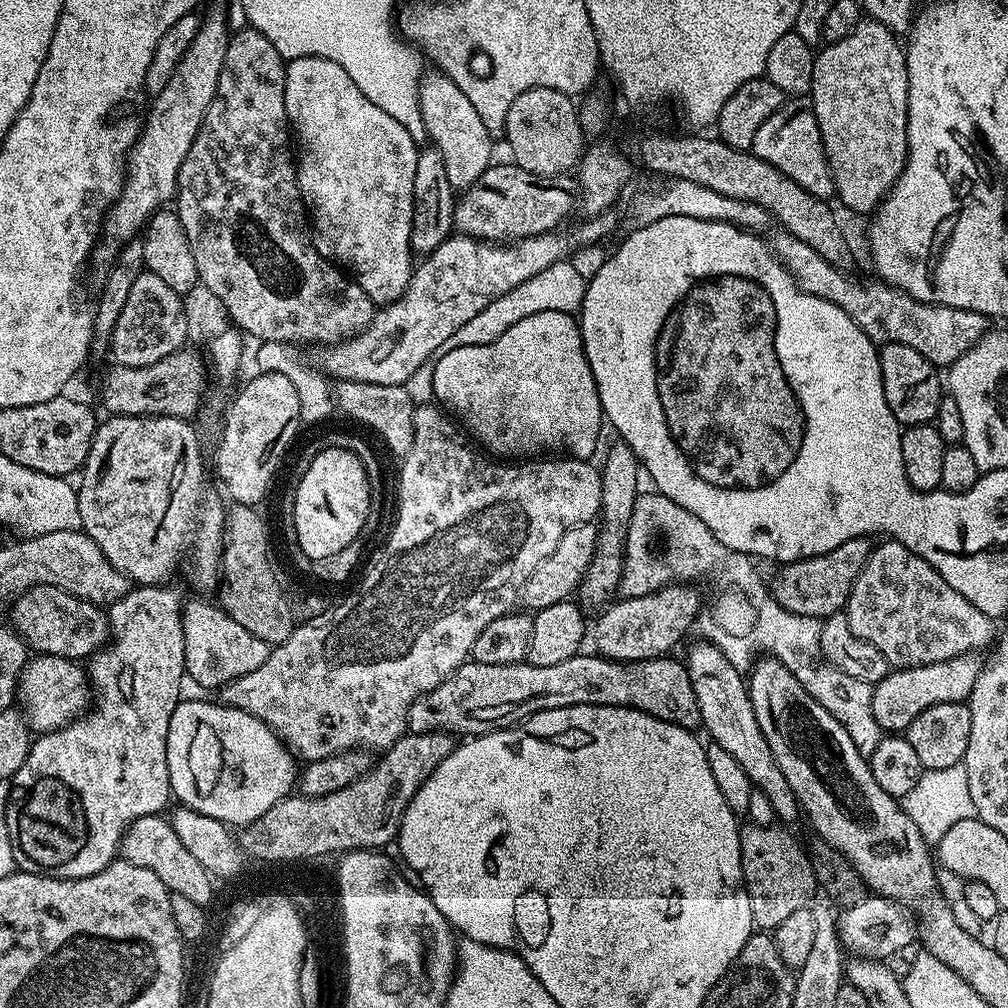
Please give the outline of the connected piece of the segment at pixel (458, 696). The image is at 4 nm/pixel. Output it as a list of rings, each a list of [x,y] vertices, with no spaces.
[[[577,654],[558,662],[558,666],[534,666],[527,662],[507,664],[506,666],[486,666],[475,662],[466,662],[457,672],[450,674],[434,690],[418,697],[408,711],[409,733],[445,731],[460,738],[483,736],[486,732],[495,732],[497,728],[510,728],[513,724],[528,719],[536,712],[545,712],[566,706],[579,704],[601,704],[602,706],[622,706],[636,708],[639,712],[650,714],[659,720],[677,724],[692,730],[700,724],[698,698],[694,696],[694,686],[690,684],[687,663],[672,660],[671,655],[655,656],[653,660],[635,662],[617,662],[605,660],[599,654],[584,656]]]

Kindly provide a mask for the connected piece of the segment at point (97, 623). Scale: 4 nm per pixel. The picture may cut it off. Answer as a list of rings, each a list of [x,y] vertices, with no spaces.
[[[39,584],[26,589],[12,601],[11,612],[11,627],[15,628],[29,649],[36,654],[61,656],[80,662],[95,656],[110,639],[105,609],[66,590],[58,590],[58,586]]]

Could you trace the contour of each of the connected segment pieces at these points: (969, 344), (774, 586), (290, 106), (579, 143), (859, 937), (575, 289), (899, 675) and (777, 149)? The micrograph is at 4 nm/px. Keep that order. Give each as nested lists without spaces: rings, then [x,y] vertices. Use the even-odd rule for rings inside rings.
[[[776,230],[772,240],[770,239],[770,251],[779,260],[781,266],[792,276],[792,281],[799,286],[800,291],[822,298],[826,302],[838,306],[838,310],[846,310],[846,314],[850,314],[853,322],[877,346],[882,344],[910,346],[914,350],[918,350],[918,354],[922,354],[922,358],[926,358],[932,364],[951,366],[958,358],[962,358],[962,354],[966,354],[966,350],[973,348],[985,332],[989,331],[989,317],[978,314],[974,310],[951,308],[941,304],[927,304],[921,300],[915,300],[913,296],[906,294],[900,288],[885,284],[879,278],[859,280],[856,276],[847,276],[844,273],[847,271],[843,267],[826,262],[826,258],[822,258],[822,254],[818,254],[818,250],[814,250],[814,246],[806,246],[806,242],[802,242],[802,238],[794,238],[794,234],[789,232]]]
[[[859,536],[850,542],[842,542],[838,550],[830,550],[821,556],[811,556],[805,560],[796,560],[793,564],[785,564],[779,569],[781,572],[770,580],[772,596],[788,612],[801,618],[833,616],[847,605],[850,590],[873,547],[873,541],[869,537]]]
[[[307,56],[297,60],[287,61],[284,70],[284,101],[286,102],[286,114],[291,131],[294,133],[294,140],[300,143],[298,148],[298,159],[296,160],[296,181],[300,187],[300,196],[304,200],[304,207],[310,221],[310,235],[312,244],[322,254],[326,260],[335,262],[341,269],[352,268],[351,275],[356,283],[366,290],[366,294],[371,298],[373,305],[383,306],[393,304],[405,290],[408,289],[408,279],[412,277],[414,271],[414,253],[410,242],[410,226],[412,225],[412,211],[414,210],[414,166],[418,166],[418,141],[395,120],[386,114],[358,86],[354,86],[354,81],[338,62],[330,62],[330,58],[321,56]]]
[[[531,88],[514,98],[506,114],[503,139],[508,140],[512,151],[511,163],[539,176],[571,173],[586,151],[586,135],[580,125],[577,101],[549,88]]]
[[[869,894],[858,906],[850,906],[839,913],[836,929],[840,943],[849,953],[866,956],[873,960],[887,961],[888,956],[908,948],[918,940],[918,920],[913,909],[899,900],[889,900],[886,896]]]
[[[563,260],[554,266],[548,266],[542,270],[542,274],[534,274],[534,278],[526,278],[520,286],[514,286],[502,298],[494,298],[482,314],[470,318],[462,330],[452,335],[451,343],[457,344],[485,344],[494,342],[494,338],[502,338],[514,322],[522,322],[522,318],[530,318],[530,314],[538,314],[542,310],[558,310],[559,312],[579,313],[584,301],[584,289],[586,287],[586,276],[583,276],[572,262]]]
[[[976,654],[955,656],[946,662],[914,666],[913,668],[898,668],[889,671],[882,682],[874,685],[872,690],[872,705],[877,729],[888,734],[903,733],[926,710],[935,704],[954,702],[959,704],[967,701],[974,690],[974,684],[982,667],[981,657]],[[885,728],[885,729],[884,729]]]
[[[788,98],[784,105],[762,126],[758,126],[758,134],[752,139],[751,152],[762,162],[774,166],[786,178],[798,182],[802,190],[821,198],[828,198],[835,193],[836,187],[832,181],[832,172],[828,169],[828,159],[822,146],[822,134],[818,130],[818,118],[812,109],[812,101],[808,98]]]

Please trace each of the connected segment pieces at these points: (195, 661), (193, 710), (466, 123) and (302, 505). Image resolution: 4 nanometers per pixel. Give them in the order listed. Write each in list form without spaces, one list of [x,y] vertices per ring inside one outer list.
[[[208,598],[188,600],[184,606],[182,618],[182,634],[186,638],[185,673],[196,684],[204,688],[219,690],[234,678],[242,678],[242,674],[250,674],[250,670],[258,670],[262,662],[266,662],[270,645],[262,642],[262,638],[254,638],[250,630],[246,630],[226,614],[219,603],[208,601]]]
[[[181,699],[170,718],[166,742],[166,762],[170,770],[172,796],[183,807],[198,810],[206,818],[221,820],[229,826],[247,826],[260,820],[266,810],[274,807],[297,787],[298,760],[287,744],[272,731],[266,722],[254,718],[246,710],[231,708],[228,704],[208,700]]]
[[[439,70],[420,77],[420,109],[427,139],[442,154],[446,162],[446,178],[450,186],[457,190],[469,188],[493,163],[492,144],[494,137],[486,130],[474,102],[454,86],[449,76]]]
[[[324,447],[300,473],[300,481],[294,484],[297,549],[299,554],[309,556],[308,560],[313,562],[338,554],[358,538],[367,522],[372,490],[362,462],[346,449]]]

